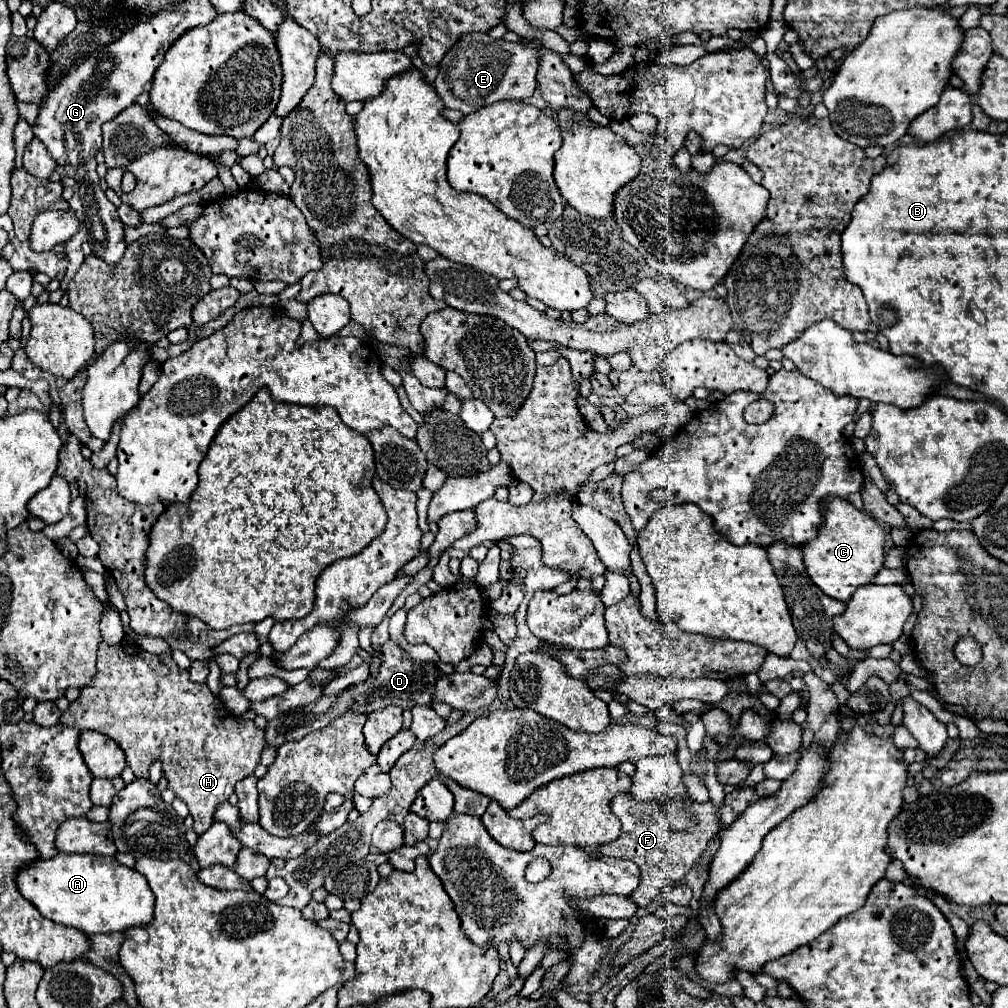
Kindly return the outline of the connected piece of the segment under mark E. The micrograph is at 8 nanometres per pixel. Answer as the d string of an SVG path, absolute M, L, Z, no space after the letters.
M465 33L439 63L439 75L433 87L445 107L459 109L463 115L501 99L527 101L537 89L535 77L541 63L541 49L543 45L535 39L521 37L517 43L507 43L503 39L493 39L487 33Z

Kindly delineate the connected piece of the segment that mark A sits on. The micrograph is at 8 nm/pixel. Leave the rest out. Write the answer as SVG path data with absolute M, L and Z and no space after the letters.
M57 853L57 857L35 861L31 867L19 871L17 887L41 915L55 923L75 927L85 935L145 927L155 907L155 895L149 891L147 879L135 869L121 865L115 857Z

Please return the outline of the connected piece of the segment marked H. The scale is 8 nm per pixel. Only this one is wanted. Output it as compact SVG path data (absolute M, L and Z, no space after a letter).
M127 639L119 645L99 645L95 677L81 689L81 697L67 707L59 723L73 729L77 727L79 731L91 729L109 735L123 749L127 765L133 769L135 777L149 777L149 765L153 759L161 759L169 787L187 803L195 819L193 829L197 835L205 833L215 823L215 809L229 799L235 783L253 775L259 765L261 751L265 749L263 729L259 729L253 721L237 723L237 717L225 709L223 701L213 695L207 685L193 683L189 673L181 669L169 653L151 655Z

